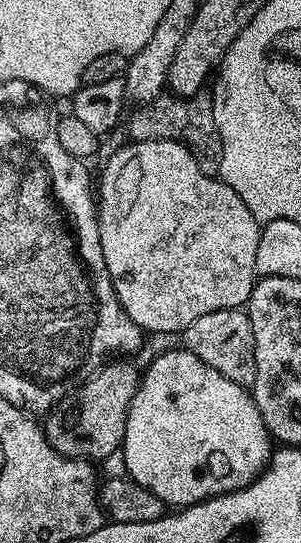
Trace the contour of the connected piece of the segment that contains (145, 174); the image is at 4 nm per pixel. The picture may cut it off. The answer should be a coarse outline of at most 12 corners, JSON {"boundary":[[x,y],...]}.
{"boundary":[[127,141],[96,184],[143,332],[245,307],[260,224],[189,146]]}

